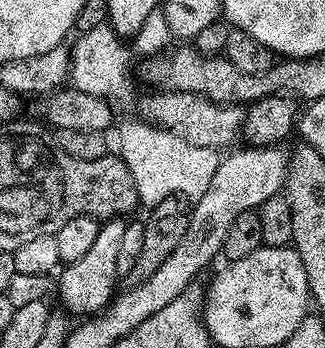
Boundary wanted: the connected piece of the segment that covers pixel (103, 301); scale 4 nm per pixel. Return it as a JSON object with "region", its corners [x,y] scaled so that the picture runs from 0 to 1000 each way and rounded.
{"region":[[[378,624],[326,632],[305,655],[286,707],[262,724],[262,739],[249,739],[249,750],[203,759],[178,782],[178,790],[185,790],[182,802],[175,790],[175,848],[182,836],[185,865],[209,882],[203,891],[222,908],[289,908],[320,891],[357,845],[360,822],[354,825],[354,810],[369,799],[360,784],[360,724],[369,716],[391,644],[394,632]]]}

